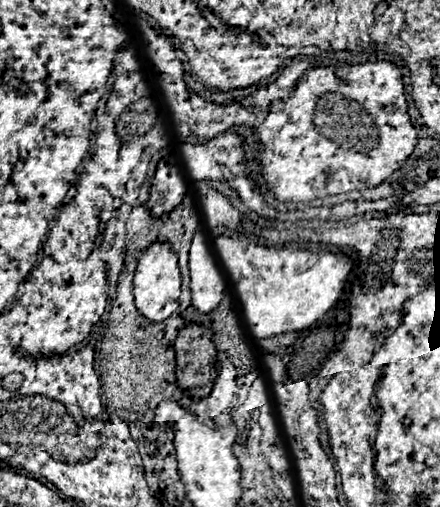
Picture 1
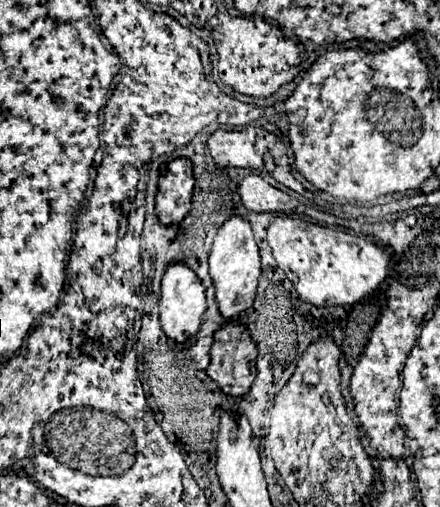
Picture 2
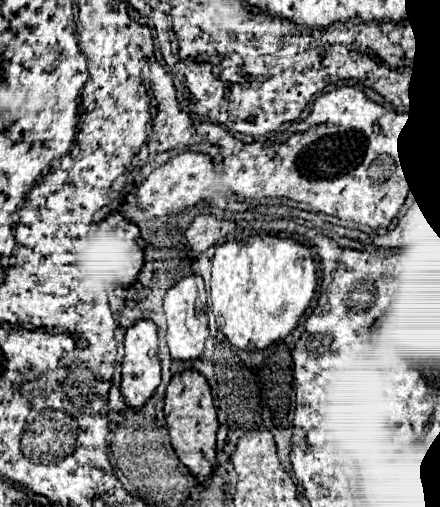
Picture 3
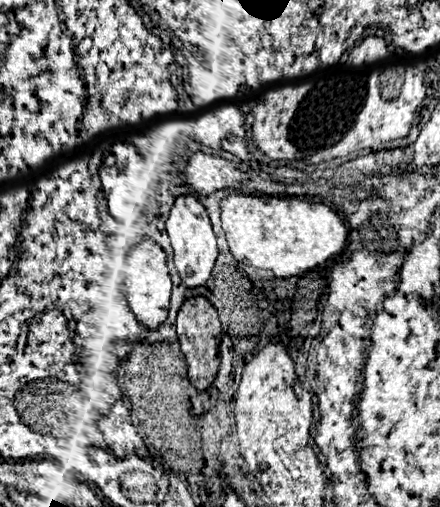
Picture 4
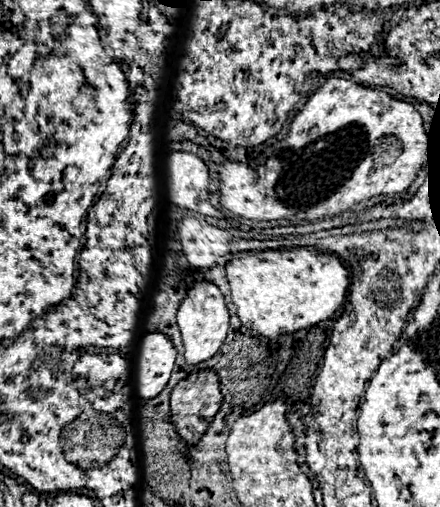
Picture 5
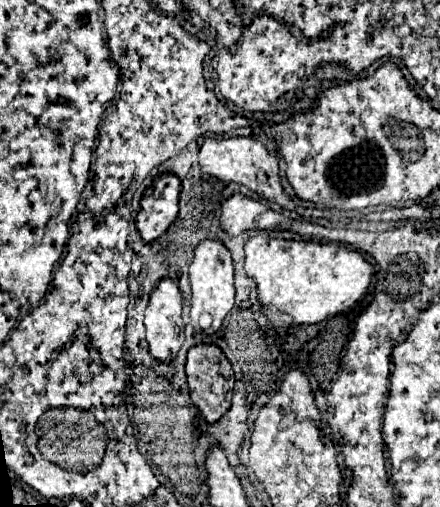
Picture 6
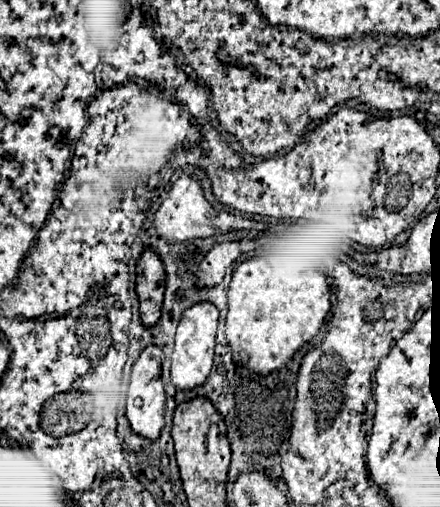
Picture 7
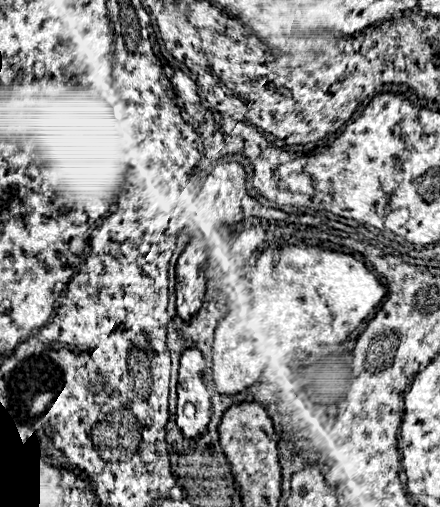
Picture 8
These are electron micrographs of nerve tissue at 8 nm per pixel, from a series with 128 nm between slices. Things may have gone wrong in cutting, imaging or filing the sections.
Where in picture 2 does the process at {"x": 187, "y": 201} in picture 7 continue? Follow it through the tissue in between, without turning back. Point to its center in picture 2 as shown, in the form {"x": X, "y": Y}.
{"x": 237, "y": 149}

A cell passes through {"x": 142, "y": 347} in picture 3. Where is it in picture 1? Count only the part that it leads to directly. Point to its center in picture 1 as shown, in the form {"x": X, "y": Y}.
{"x": 158, "y": 280}

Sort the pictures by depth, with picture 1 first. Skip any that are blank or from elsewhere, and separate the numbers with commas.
1, 2, 6, 4, 5, 3, 8, 7

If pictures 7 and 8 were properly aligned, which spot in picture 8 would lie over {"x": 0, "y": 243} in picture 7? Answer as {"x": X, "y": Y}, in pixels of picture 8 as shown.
{"x": 35, "y": 276}

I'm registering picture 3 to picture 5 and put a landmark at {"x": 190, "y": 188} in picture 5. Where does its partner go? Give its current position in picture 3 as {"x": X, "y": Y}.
{"x": 210, "y": 176}

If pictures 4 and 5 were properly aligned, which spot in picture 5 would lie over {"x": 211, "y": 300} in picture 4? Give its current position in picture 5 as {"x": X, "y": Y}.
{"x": 217, "y": 358}

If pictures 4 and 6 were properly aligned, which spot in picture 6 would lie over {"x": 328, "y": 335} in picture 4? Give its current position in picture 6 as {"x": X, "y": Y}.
{"x": 343, "y": 390}

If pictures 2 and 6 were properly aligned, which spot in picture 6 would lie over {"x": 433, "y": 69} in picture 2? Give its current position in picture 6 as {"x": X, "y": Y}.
{"x": 423, "y": 82}

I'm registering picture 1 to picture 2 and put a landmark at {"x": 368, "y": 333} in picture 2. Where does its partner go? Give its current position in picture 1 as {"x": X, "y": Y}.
{"x": 308, "y": 368}

